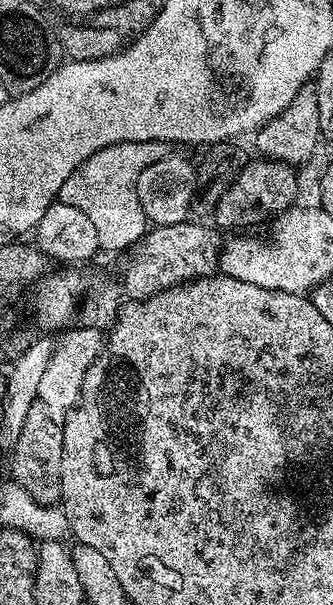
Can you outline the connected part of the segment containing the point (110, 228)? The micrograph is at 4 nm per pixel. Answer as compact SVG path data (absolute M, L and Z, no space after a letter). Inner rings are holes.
M157 140L105 146L105 150L94 152L73 170L73 174L69 174L69 178L65 178L57 197L58 203L77 206L77 210L93 221L97 242L104 253L126 253L149 228L149 221L137 198L137 178L141 178L141 170L145 170L145 166L157 162L168 152L168 145Z

